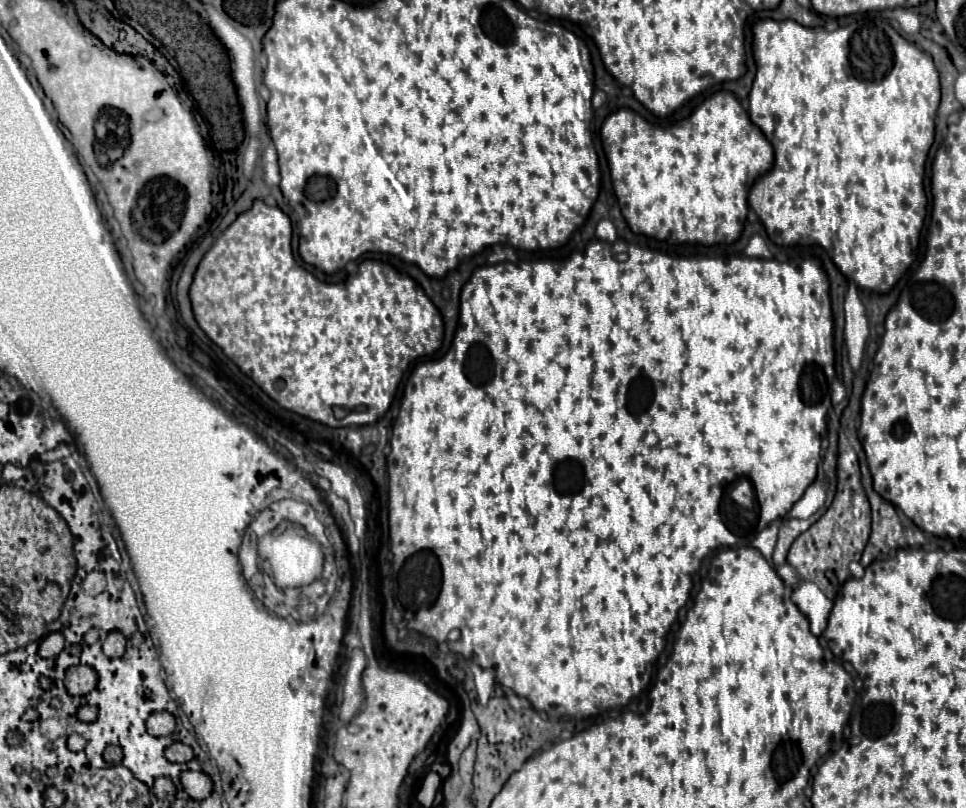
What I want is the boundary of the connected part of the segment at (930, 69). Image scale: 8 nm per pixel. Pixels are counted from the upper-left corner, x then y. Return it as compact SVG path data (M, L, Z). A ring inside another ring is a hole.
M861 17L845 27L827 31L823 27L803 27L795 21L757 21L753 25L753 45L757 61L757 77L749 93L749 117L763 131L775 151L775 165L769 173L761 175L749 193L749 205L765 225L769 239L775 245L825 245L837 269L857 283L859 289L873 293L889 293L901 275L913 265L919 253L919 235L925 221L927 197L923 191L925 159L935 137L935 117L939 107L939 73L933 59L907 43L889 23L883 19Z

